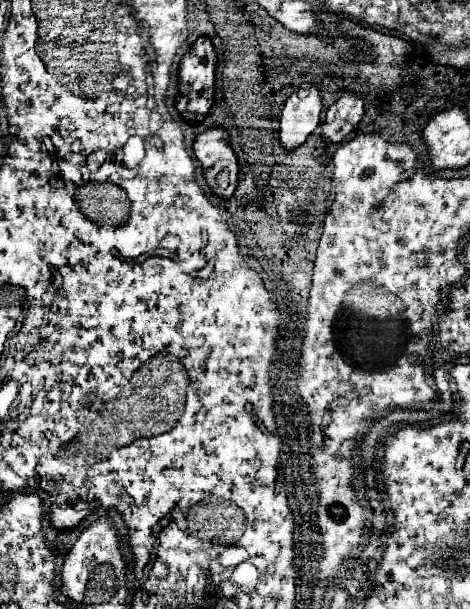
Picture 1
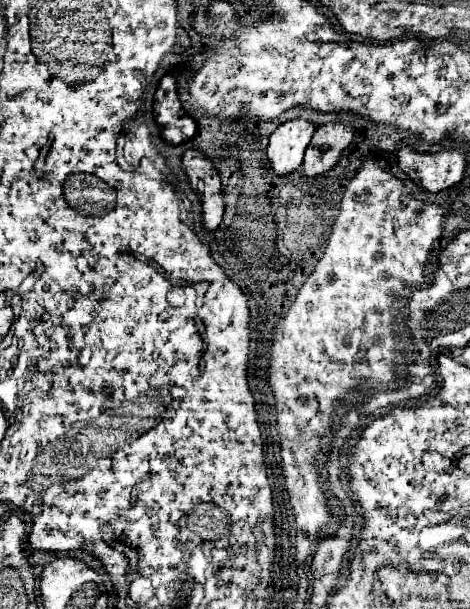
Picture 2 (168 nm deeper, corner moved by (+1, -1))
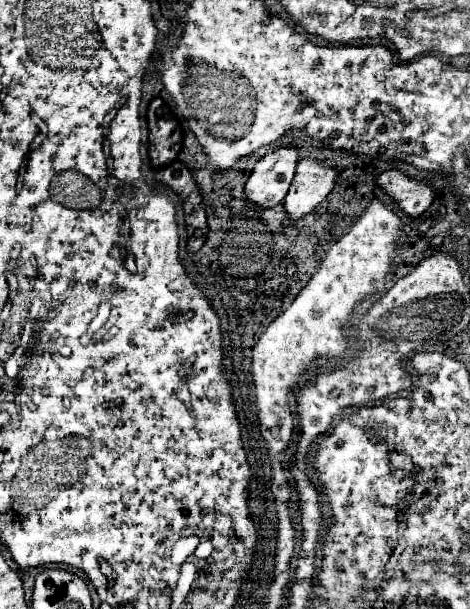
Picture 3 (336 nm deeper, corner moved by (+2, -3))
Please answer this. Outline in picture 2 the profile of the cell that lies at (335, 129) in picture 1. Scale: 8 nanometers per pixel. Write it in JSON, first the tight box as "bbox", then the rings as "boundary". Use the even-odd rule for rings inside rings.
{"bbox":[302,123,354,177],"boundary":[[[330,123],[318,127],[304,155],[304,163],[302,163],[304,175],[318,177],[330,171],[338,163],[342,151],[352,143],[352,139],[354,139],[354,131],[350,125]]]}

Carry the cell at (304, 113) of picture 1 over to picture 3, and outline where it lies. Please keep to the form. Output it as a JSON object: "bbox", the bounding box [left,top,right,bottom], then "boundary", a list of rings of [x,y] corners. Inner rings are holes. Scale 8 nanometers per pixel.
{"bbox":[245,145,299,207],"boundary":[[[281,145],[269,151],[255,163],[251,177],[245,185],[245,197],[257,207],[279,205],[295,177],[299,149],[295,145]]]}

